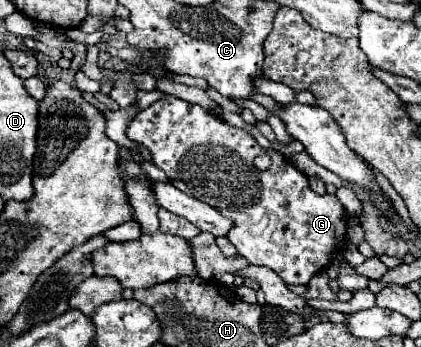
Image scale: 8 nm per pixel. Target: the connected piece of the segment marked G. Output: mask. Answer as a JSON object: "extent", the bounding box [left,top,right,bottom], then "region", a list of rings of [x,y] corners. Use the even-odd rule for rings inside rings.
{"extent":[127,95,349,285],"region":[[[165,95],[163,99],[155,101],[135,115],[127,129],[127,137],[131,141],[139,141],[151,151],[153,163],[167,173],[169,181],[177,189],[219,209],[225,217],[231,217],[235,221],[235,227],[231,229],[227,239],[237,247],[237,253],[253,265],[273,269],[285,283],[307,285],[309,279],[323,271],[347,243],[349,217],[345,215],[345,209],[337,195],[317,195],[315,191],[311,191],[307,175],[295,169],[287,157],[273,149],[263,149],[249,131],[225,123],[219,115],[205,111],[201,105]],[[263,153],[271,157],[271,167],[259,171],[253,161]]]}

